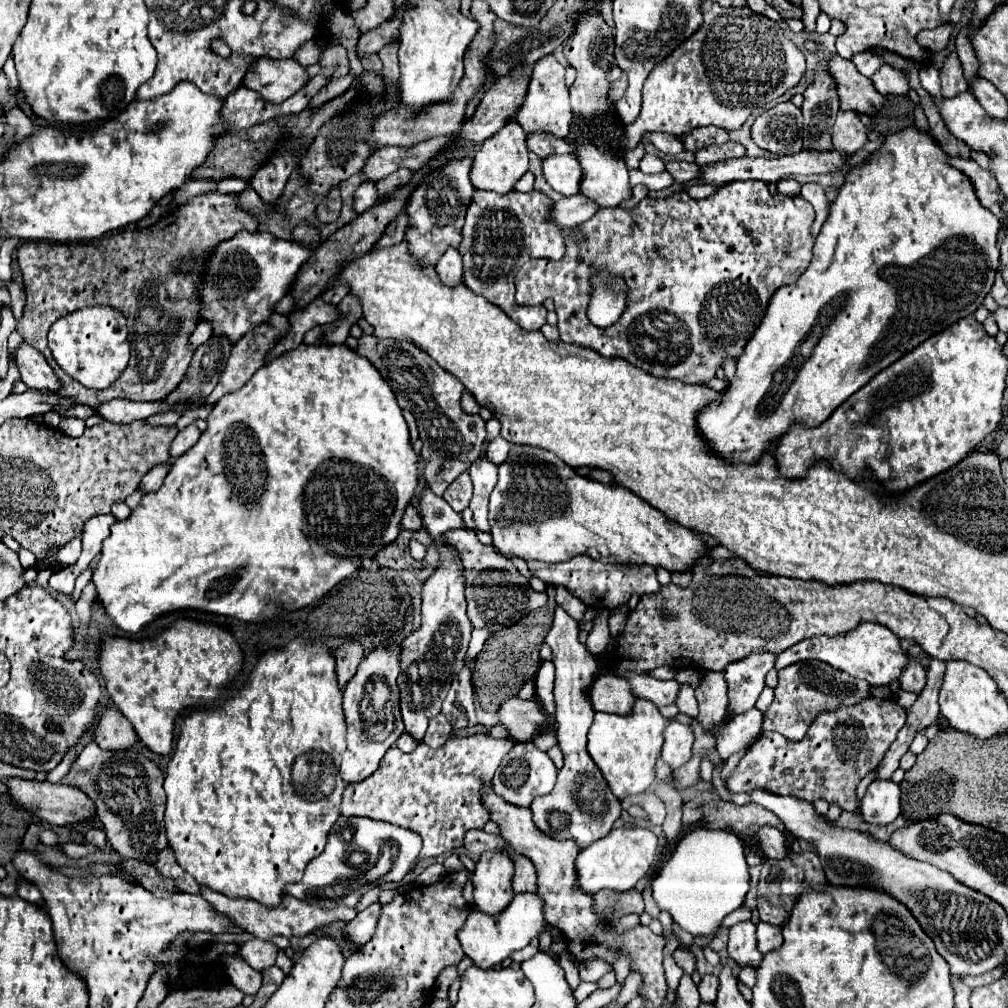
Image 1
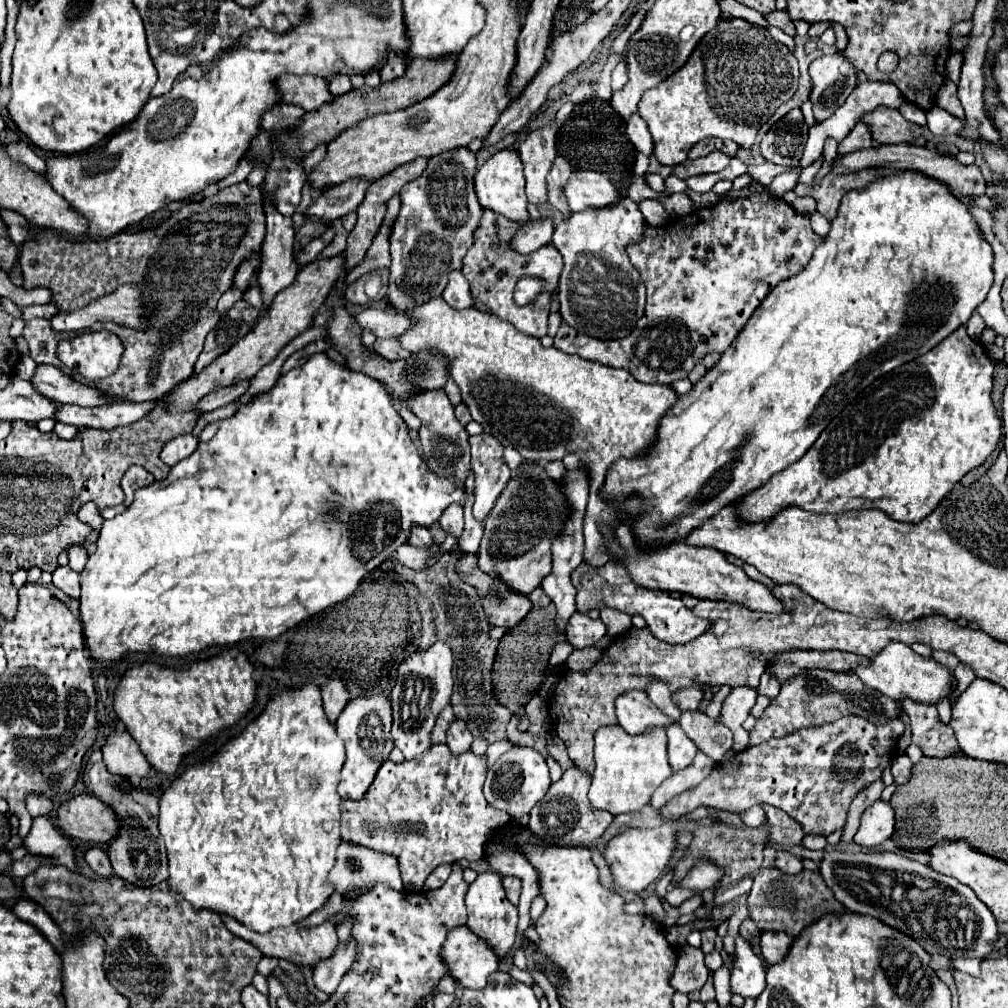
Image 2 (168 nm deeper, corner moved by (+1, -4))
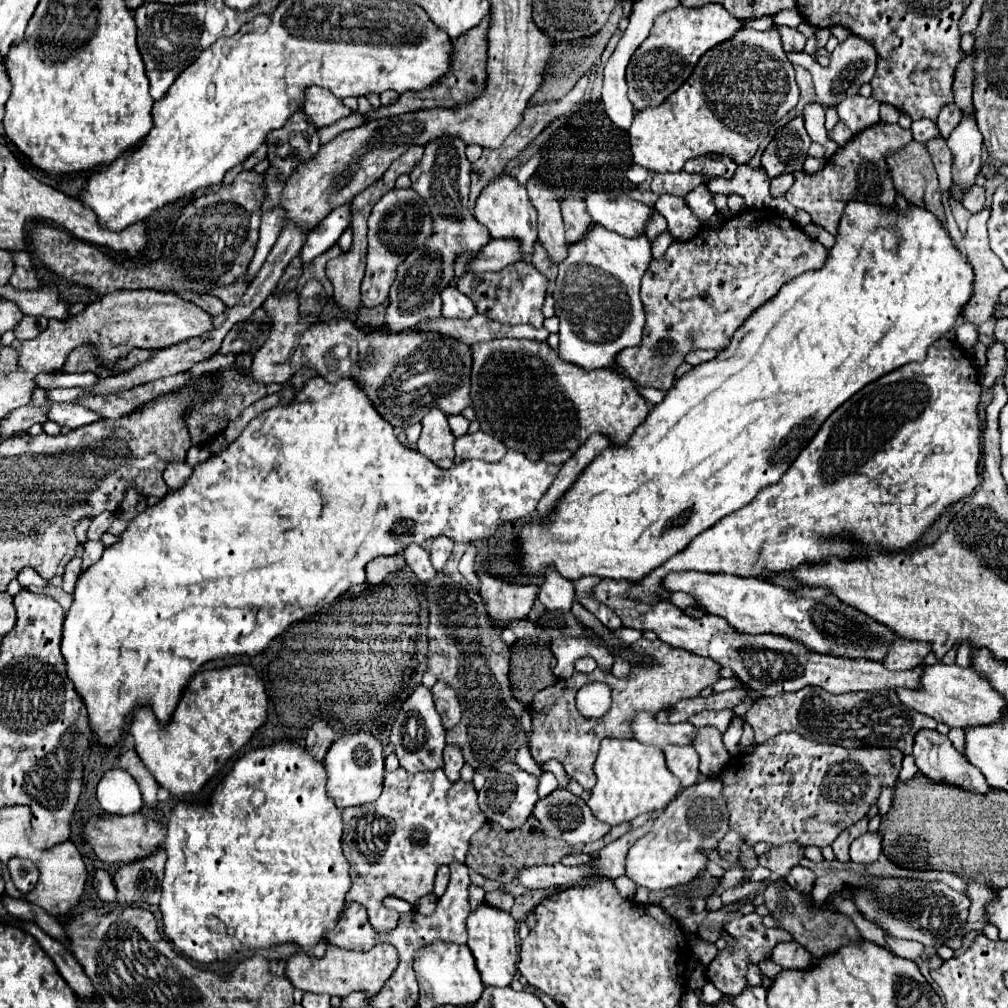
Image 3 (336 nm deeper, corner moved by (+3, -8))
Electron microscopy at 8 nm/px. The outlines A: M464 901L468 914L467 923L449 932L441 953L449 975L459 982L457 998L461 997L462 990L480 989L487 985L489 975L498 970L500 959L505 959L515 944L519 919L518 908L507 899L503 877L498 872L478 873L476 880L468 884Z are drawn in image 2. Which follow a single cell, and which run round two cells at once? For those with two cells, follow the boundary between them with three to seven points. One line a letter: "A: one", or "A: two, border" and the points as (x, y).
A: two, border (466, 924), (488, 943), (499, 959)

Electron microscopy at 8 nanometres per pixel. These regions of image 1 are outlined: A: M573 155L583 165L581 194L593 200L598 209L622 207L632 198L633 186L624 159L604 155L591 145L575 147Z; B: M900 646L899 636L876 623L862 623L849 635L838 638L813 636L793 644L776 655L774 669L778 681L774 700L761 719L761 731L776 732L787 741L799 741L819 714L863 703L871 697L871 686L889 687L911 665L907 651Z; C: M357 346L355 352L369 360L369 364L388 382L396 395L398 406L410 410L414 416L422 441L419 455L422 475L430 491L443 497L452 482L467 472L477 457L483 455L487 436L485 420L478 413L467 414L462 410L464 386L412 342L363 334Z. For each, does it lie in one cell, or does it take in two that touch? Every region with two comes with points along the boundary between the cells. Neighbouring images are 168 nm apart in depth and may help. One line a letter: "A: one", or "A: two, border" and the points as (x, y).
A: one
B: two, border (777, 670), (797, 661), (815, 658), (852, 676), (865, 679), (871, 685)
C: one

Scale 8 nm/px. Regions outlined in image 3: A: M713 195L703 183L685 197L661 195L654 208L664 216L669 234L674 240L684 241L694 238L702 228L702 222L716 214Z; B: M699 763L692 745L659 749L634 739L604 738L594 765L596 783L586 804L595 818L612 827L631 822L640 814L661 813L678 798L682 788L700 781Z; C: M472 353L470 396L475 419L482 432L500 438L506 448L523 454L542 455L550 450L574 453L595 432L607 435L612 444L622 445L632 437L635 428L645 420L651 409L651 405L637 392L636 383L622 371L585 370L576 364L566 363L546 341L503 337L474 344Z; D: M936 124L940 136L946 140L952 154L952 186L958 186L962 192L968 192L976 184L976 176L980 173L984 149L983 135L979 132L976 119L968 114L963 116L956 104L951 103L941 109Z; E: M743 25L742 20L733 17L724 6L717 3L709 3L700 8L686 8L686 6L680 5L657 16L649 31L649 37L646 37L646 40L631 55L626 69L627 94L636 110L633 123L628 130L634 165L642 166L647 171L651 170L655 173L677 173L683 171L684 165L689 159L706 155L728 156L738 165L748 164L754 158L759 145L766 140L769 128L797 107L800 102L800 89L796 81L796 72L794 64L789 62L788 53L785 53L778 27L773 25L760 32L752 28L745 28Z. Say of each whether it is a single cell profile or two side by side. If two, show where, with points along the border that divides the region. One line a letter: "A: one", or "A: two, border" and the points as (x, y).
A: two, border (684, 197), (683, 199), (686, 204), (701, 223)
B: two, border (662, 749), (665, 766), (682, 787)
C: one
D: two, border (963, 116), (954, 128), (946, 140)
E: two, border (744, 28), (733, 37), (711, 47), (698, 60), (688, 77), (662, 103), (636, 112)

